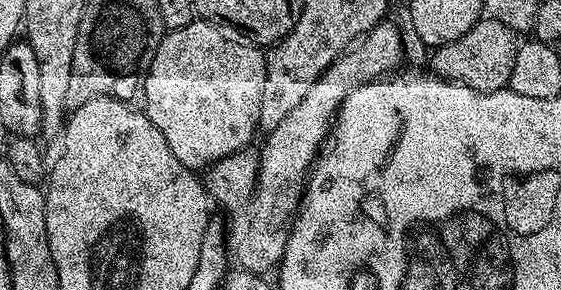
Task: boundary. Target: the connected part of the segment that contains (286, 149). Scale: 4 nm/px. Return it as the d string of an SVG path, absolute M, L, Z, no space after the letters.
M390 22L379 24L373 30L369 30L354 46L347 49L343 55L337 57L321 74L313 86L309 86L309 94L301 98L301 103L293 109L293 114L281 122L274 130L266 133L267 141L259 148L259 177L255 192L249 203L234 213L235 221L229 224L225 232L227 251L230 259L235 260L244 272L267 274L282 260L287 245L287 233L299 211L299 201L303 199L303 190L307 183L307 177L314 165L315 157L324 147L325 141L332 135L335 116L343 104L343 99L357 86L368 84L371 80L378 80L388 74L394 73L404 63L403 44L400 29L394 28Z

